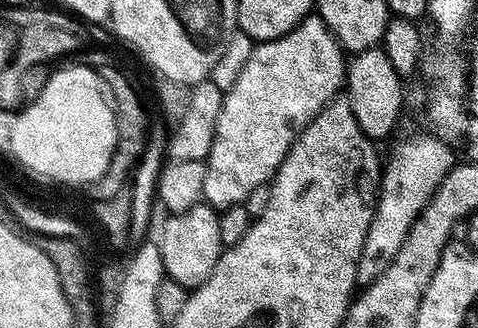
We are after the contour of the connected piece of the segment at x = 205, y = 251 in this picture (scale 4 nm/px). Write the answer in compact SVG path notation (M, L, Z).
M200 202L189 210L168 215L166 218L168 220L164 222L163 229L157 236L165 276L180 283L185 289L197 289L205 282L205 278L209 278L209 274L213 274L213 266L217 266L225 247L221 242L219 212L210 204Z

